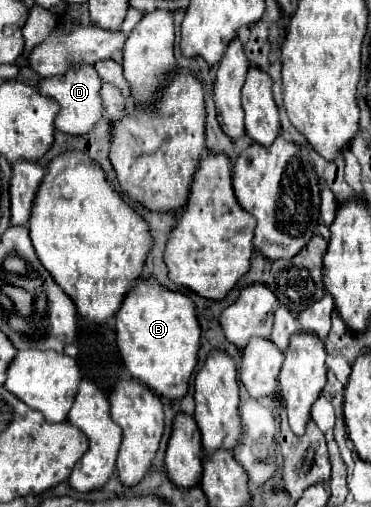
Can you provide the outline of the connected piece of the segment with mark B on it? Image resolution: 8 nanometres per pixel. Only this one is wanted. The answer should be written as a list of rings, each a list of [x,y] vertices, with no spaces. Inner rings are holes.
[[[138,280],[136,284],[116,314],[116,342],[124,366],[134,380],[144,382],[160,398],[182,400],[200,350],[200,326],[194,304],[186,294],[166,290],[154,280]]]

